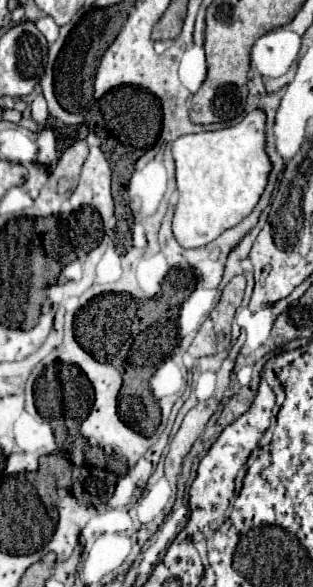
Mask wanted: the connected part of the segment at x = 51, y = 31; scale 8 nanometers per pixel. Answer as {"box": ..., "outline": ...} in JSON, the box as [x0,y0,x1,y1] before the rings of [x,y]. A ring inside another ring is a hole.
{"box":[36,16,58,44],"outline":[[[44,16],[44,18],[36,20],[36,26],[40,28],[40,32],[46,36],[46,40],[50,44],[52,44],[52,40],[56,40],[56,36],[58,36],[58,24],[50,16]]]}

